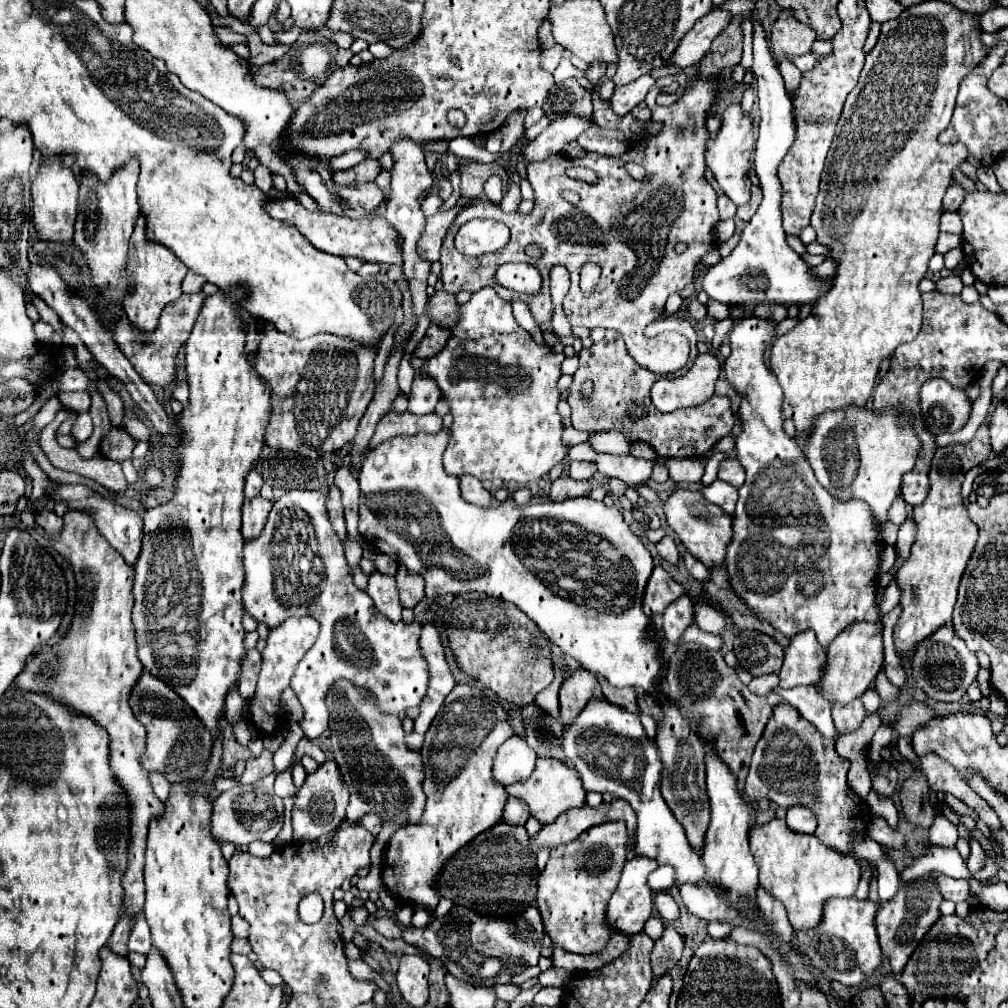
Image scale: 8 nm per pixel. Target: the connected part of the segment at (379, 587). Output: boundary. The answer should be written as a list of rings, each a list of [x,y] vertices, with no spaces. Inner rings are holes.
[[[374,572],[368,580],[368,588],[366,588],[368,596],[374,600],[376,608],[388,616],[392,622],[398,622],[400,620],[400,612],[402,612],[402,606],[398,602],[398,592],[396,592],[396,582],[392,576],[386,576],[386,574],[380,574],[380,572]]]

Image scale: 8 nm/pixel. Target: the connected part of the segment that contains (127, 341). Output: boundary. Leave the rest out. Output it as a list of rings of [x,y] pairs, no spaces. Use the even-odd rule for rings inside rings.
[[[196,292],[196,294],[182,294],[182,298],[178,298],[178,302],[170,304],[168,310],[162,312],[160,324],[156,328],[154,334],[138,334],[130,322],[126,322],[126,318],[118,324],[114,340],[118,344],[118,348],[122,350],[122,354],[132,362],[132,366],[136,368],[136,372],[150,384],[165,387],[177,380],[177,371],[174,366],[174,356],[176,352],[184,346],[184,342],[190,336],[190,330],[198,318],[198,312],[204,304],[204,292]]]

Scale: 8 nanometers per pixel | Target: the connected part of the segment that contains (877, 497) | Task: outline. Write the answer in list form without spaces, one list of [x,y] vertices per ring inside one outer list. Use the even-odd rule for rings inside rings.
[[[832,410],[822,414],[818,422],[814,422],[814,432],[810,432],[810,442],[806,442],[806,458],[814,468],[818,482],[840,502],[848,500],[864,500],[876,518],[876,526],[882,528],[888,522],[888,510],[892,502],[900,496],[902,476],[914,468],[916,456],[920,450],[920,442],[916,432],[912,430],[908,420],[898,420],[896,410],[886,410],[882,414],[874,414],[872,410]]]

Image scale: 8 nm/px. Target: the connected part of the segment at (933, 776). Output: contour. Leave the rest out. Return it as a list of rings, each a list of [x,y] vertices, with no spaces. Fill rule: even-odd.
[[[926,754],[920,758],[920,768],[926,776],[926,784],[930,788],[932,794],[938,792],[950,792],[956,798],[960,798],[966,806],[970,806],[978,818],[982,822],[986,822],[990,826],[992,832],[1000,832],[1002,830],[1002,822],[996,816],[996,812],[988,806],[986,800],[982,800],[954,770],[954,766],[950,766],[946,760],[938,758],[938,754]]]

